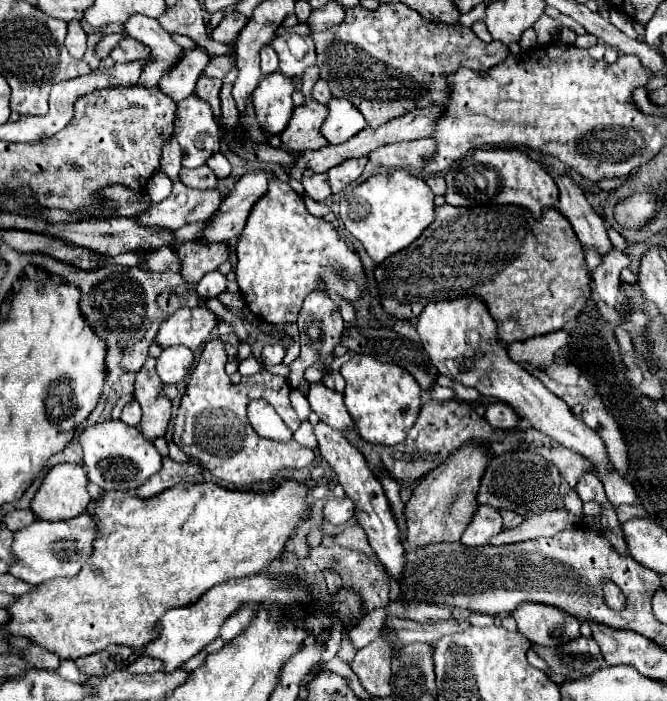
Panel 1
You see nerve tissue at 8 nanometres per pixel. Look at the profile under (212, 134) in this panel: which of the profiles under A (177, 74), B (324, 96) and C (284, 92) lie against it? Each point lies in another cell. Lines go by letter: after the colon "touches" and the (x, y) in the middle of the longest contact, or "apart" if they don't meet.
A: touches (185, 97)
B: apart
C: apart

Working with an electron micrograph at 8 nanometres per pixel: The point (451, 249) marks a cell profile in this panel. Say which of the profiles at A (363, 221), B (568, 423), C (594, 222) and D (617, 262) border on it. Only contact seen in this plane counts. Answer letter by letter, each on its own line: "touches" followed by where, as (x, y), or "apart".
A: touches (414, 240)
B: touches (481, 300)
C: touches (571, 226)
D: touches (592, 281)

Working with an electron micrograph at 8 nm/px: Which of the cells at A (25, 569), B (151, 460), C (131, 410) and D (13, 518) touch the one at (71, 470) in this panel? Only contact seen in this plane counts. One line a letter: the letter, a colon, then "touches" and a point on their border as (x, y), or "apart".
A: touches (63, 519)
B: touches (85, 473)
C: apart
D: touches (34, 513)

